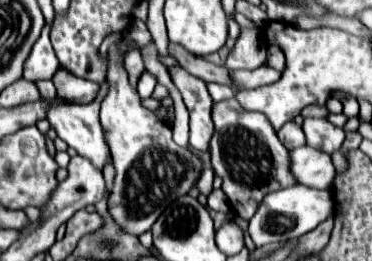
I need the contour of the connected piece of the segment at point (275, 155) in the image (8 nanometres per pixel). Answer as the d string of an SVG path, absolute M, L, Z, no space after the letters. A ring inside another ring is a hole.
M235 98L217 102L213 106L213 122L215 132L209 150L213 170L223 180L223 192L229 198L231 210L239 218L251 220L269 192L297 184L297 178L289 168L289 150L283 148L277 138L277 132L263 114L243 110L241 106L237 106Z

